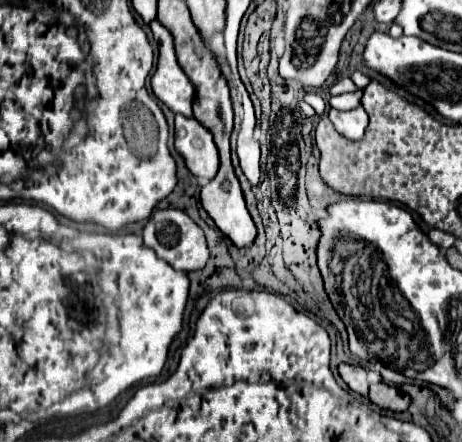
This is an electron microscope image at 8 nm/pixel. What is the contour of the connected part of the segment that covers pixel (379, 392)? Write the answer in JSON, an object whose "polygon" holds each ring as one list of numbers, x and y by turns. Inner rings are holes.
{"polygon":[[377,382,377,384,369,386,369,400,373,404,377,404,379,408,393,410,393,412,407,410,407,406,411,402,411,398,407,394,403,394,399,388,383,384,383,382]]}

